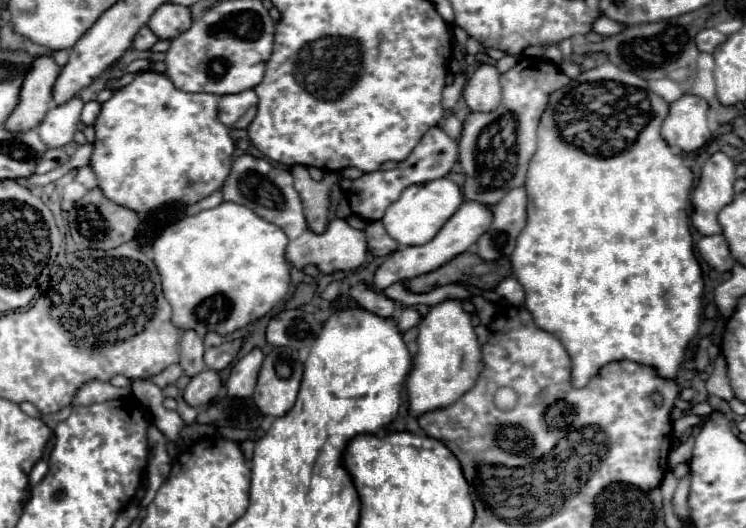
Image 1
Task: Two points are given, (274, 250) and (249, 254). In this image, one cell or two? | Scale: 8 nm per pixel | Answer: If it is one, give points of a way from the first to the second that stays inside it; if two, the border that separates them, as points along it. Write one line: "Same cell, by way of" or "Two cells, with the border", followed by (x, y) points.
Same cell, by way of (260, 247)

